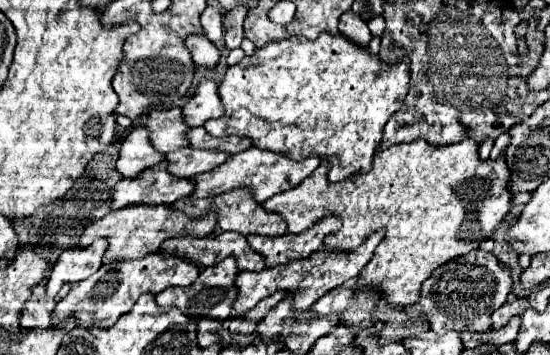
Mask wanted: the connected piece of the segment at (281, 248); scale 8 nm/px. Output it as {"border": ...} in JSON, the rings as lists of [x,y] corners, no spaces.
{"border":[[[329,214],[301,234],[283,234],[281,238],[257,238],[257,234],[251,234],[247,242],[255,252],[267,258],[267,266],[277,266],[317,252],[323,246],[323,238],[331,232],[337,232],[339,228],[341,218]]]}

